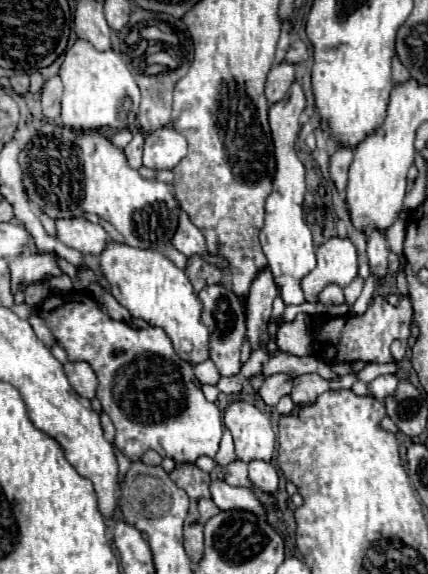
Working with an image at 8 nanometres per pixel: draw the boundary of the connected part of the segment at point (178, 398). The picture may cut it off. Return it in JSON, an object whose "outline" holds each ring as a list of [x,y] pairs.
{"outline":[[[86,290],[52,294],[40,304],[38,314],[68,352],[68,360],[84,360],[94,368],[98,378],[96,398],[114,422],[114,444],[120,452],[136,460],[146,450],[156,450],[160,456],[188,464],[200,456],[214,458],[224,432],[220,410],[204,398],[192,364],[174,352],[162,328],[138,330],[116,322],[100,310]]]}

